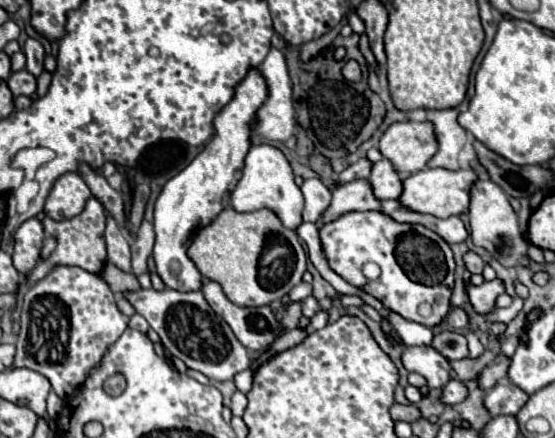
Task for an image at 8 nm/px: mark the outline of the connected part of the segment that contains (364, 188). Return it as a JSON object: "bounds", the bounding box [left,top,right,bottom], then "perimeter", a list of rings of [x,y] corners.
{"bounds":[320,178,382,224],"perimeter":[[[358,178],[354,182],[346,182],[346,186],[338,186],[332,192],[332,204],[324,212],[320,224],[332,222],[340,214],[354,212],[354,210],[380,210],[382,202],[374,198],[374,190],[370,190],[370,182]]]}

